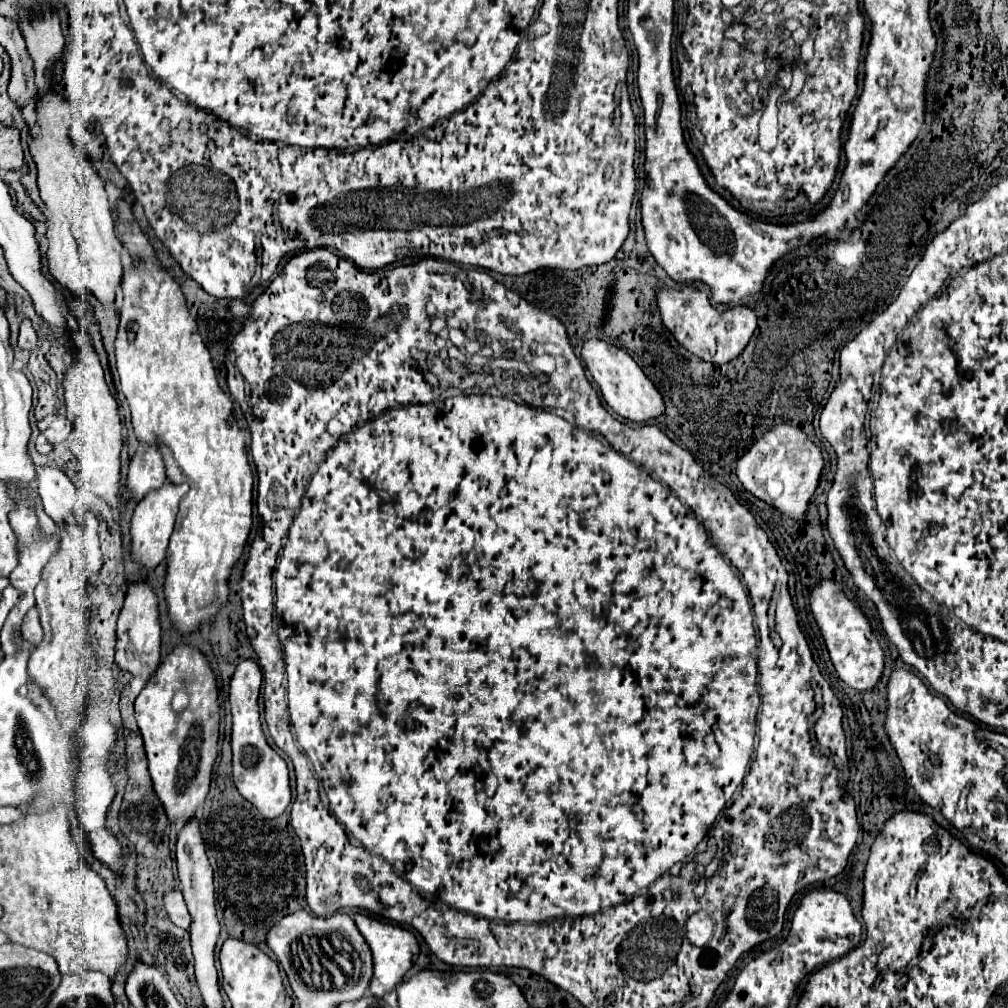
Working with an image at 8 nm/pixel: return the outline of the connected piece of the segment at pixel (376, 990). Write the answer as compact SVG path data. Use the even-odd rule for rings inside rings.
M356 914L354 922L356 922L356 928L360 930L360 934L364 936L364 940L368 942L368 946L372 950L372 958L374 958L374 976L370 982L370 992L372 992L372 996L382 998L384 994L392 992L402 982L404 974L412 968L412 964L420 952L418 940L410 930L406 930L402 926L378 922L378 920L364 916L364 914Z

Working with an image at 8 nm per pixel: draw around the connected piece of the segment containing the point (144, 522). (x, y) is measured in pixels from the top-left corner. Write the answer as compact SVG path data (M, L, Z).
M164 482L164 486L160 486L160 490L150 490L138 504L130 522L130 534L132 534L132 548L130 548L130 556L134 562L138 562L142 568L154 570L166 554L168 548L168 540L174 528L174 520L178 514L178 506L180 500L184 498L184 494L188 492L186 484L172 484L172 482Z

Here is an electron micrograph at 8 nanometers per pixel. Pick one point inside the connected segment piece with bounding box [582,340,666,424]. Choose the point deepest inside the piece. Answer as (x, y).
(627, 391)

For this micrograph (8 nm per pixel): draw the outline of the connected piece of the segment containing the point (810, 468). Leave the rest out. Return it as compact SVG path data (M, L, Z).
M780 424L768 430L748 448L748 452L736 464L736 476L742 486L758 500L770 504L780 514L786 514L792 520L804 522L808 502L818 488L822 468L824 458L820 448L812 440L808 440L808 436L800 428Z

